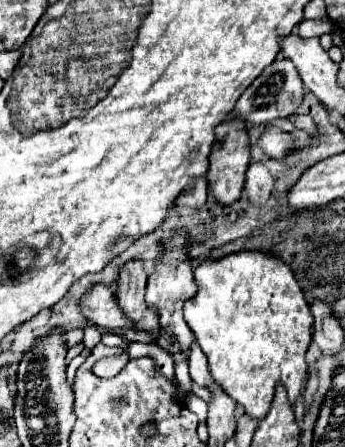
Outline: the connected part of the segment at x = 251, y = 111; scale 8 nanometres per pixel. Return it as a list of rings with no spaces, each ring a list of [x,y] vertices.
[[[278,58],[246,88],[246,92],[236,102],[236,108],[230,114],[230,118],[242,118],[248,124],[266,124],[276,118],[292,116],[296,108],[304,102],[304,96],[306,96],[306,90],[296,66],[288,58]]]

